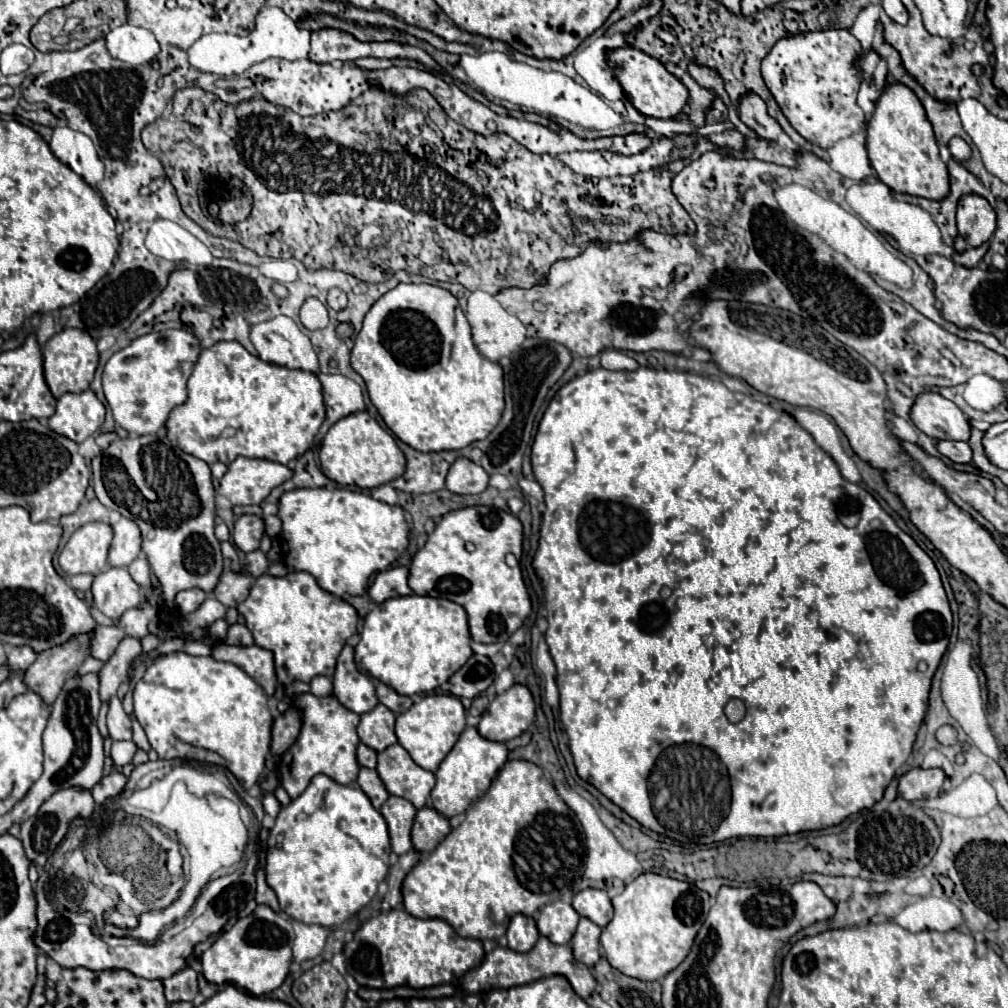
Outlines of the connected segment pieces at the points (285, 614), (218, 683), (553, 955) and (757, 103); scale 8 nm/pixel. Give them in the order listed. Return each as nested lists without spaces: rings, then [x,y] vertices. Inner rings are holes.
[[[289,572],[283,578],[273,578],[269,574],[263,574],[261,578],[257,578],[253,582],[249,598],[245,602],[241,602],[237,606],[237,610],[243,616],[249,632],[253,632],[255,644],[259,648],[273,652],[277,682],[283,686],[293,682],[293,680],[311,682],[315,676],[331,678],[335,672],[337,656],[341,654],[345,642],[357,632],[357,620],[359,620],[359,616],[351,604],[347,604],[345,600],[321,590],[317,586],[315,578],[307,572],[297,572],[297,574]]]
[[[165,654],[135,682],[133,706],[151,748],[161,760],[205,758],[207,762],[228,766],[243,788],[249,790],[257,784],[265,766],[265,754],[271,748],[273,718],[267,706],[267,694],[243,668],[231,662],[217,662],[211,656]]]
[[[541,936],[537,940],[537,944],[533,946],[533,950],[529,950],[525,954],[513,952],[509,948],[495,948],[495,950],[491,950],[489,954],[485,954],[485,958],[483,958],[483,962],[479,966],[471,968],[463,976],[459,988],[465,990],[465,992],[479,992],[485,984],[487,984],[487,990],[493,990],[493,988],[511,988],[511,986],[535,982],[535,980],[545,978],[545,976],[555,976],[555,974],[565,976],[571,982],[571,986],[577,992],[577,996],[581,996],[581,998],[587,998],[593,992],[593,988],[597,986],[591,970],[585,964],[581,964],[581,962],[577,962],[573,958],[573,952],[571,952],[571,948],[567,944],[559,946],[559,944],[553,944],[549,938]]]
[[[749,94],[741,100],[739,104],[739,118],[741,122],[745,122],[759,138],[767,140],[767,142],[777,142],[777,138],[783,134],[781,126],[777,124],[777,120],[773,120],[769,114],[767,114],[767,106],[765,102],[755,96],[755,94]]]

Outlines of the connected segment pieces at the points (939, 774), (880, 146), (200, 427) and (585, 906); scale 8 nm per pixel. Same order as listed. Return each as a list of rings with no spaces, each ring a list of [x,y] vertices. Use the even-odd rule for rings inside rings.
[[[913,768],[899,778],[899,798],[909,802],[935,798],[941,792],[943,780],[945,780],[945,774],[939,768],[933,768],[933,770]]]
[[[903,84],[887,86],[867,122],[867,154],[877,178],[893,192],[927,200],[945,200],[949,194],[949,172],[939,158],[933,128],[917,96]]]
[[[217,342],[215,346],[205,348],[187,382],[187,392],[187,402],[173,408],[165,422],[167,438],[173,446],[201,458],[207,464],[231,464],[239,456],[287,464],[309,450],[321,422],[325,420],[323,388],[313,372],[267,364],[257,356],[251,356],[239,342]]]
[[[595,888],[581,890],[579,894],[575,894],[571,906],[575,908],[575,912],[579,916],[589,918],[591,922],[595,922],[601,928],[607,926],[609,920],[613,918],[613,906],[611,906],[611,900],[605,890],[595,890]]]

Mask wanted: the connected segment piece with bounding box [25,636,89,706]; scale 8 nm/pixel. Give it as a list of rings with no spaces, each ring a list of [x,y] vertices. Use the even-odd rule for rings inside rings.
[[[79,636],[63,646],[55,646],[37,656],[25,670],[25,684],[29,692],[37,692],[45,706],[51,706],[69,672],[89,656],[87,636]]]

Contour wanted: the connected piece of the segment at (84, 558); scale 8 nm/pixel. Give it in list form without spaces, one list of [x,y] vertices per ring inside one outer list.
[[[105,522],[81,526],[59,554],[59,564],[65,574],[101,574],[109,568],[107,550],[113,538],[113,528]]]

